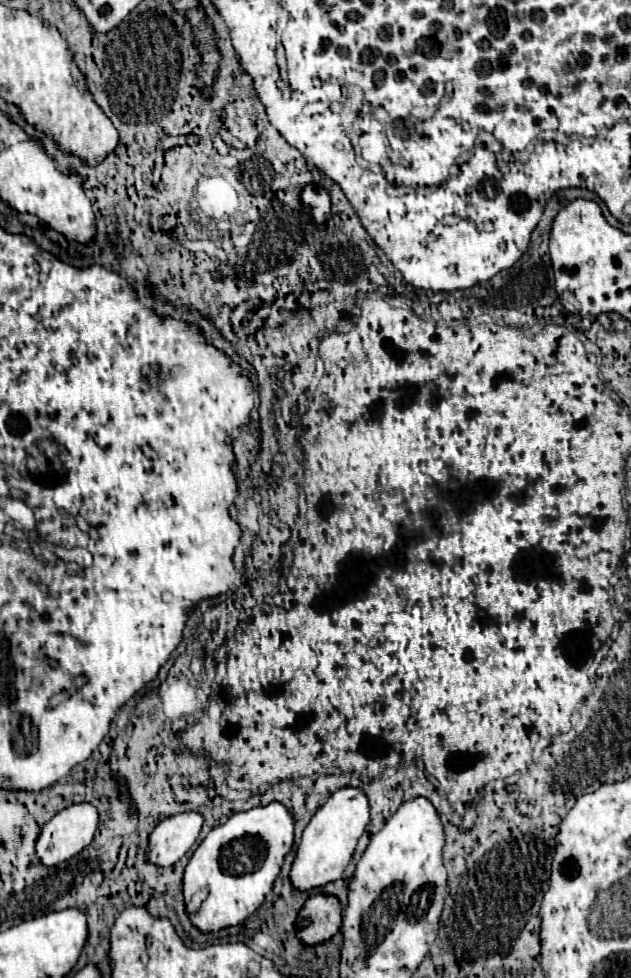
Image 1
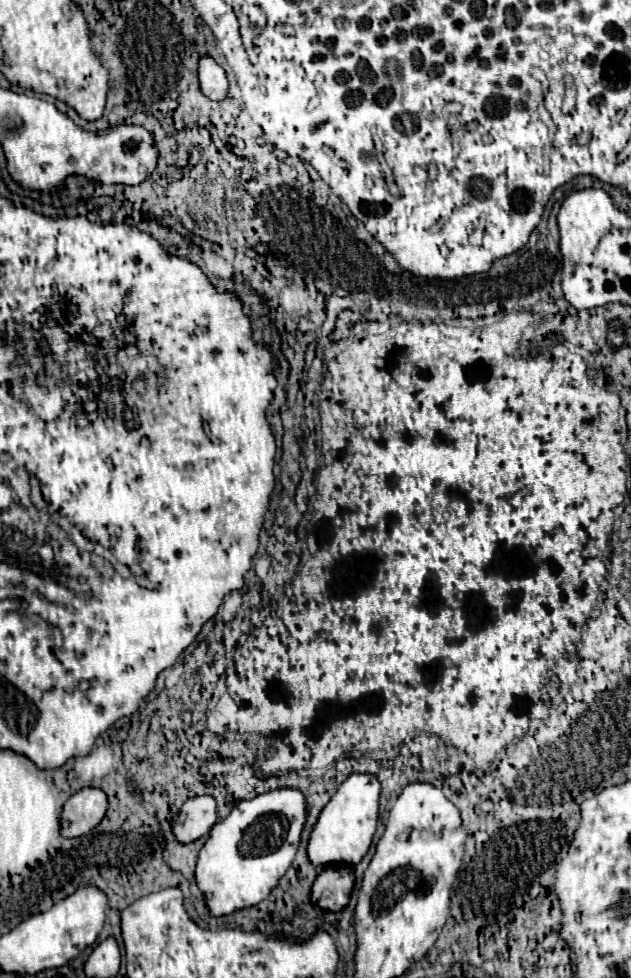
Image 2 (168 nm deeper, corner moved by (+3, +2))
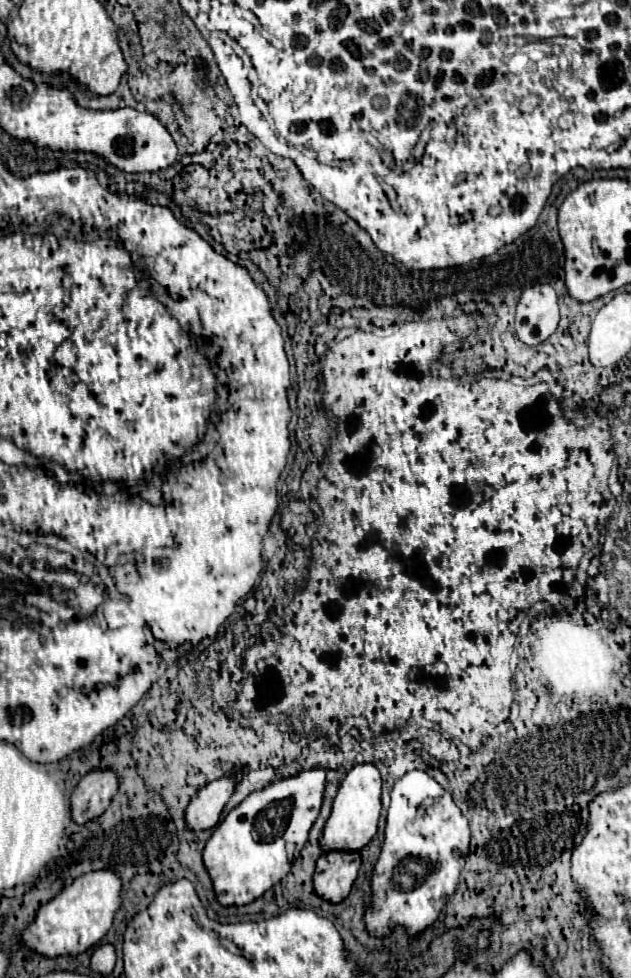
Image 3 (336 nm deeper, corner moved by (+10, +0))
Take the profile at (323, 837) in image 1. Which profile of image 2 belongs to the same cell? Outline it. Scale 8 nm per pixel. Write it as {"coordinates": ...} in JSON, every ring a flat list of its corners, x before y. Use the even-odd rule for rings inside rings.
{"coordinates":[[352,774,342,782,342,786,336,790,336,794,320,812,318,822,310,832,308,860,314,866,318,868,338,866,338,864,354,866,362,860,376,832,378,794,380,794,380,782,370,774]]}

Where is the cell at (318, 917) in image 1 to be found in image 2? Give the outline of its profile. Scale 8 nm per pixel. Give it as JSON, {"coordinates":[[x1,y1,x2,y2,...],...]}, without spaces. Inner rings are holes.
{"coordinates":[[328,866,316,878,310,900,322,910,338,912,348,904,352,886,354,874,350,866]]}

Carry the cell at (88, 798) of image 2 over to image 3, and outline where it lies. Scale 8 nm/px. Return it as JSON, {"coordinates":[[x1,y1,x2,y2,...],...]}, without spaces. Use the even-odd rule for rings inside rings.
{"coordinates":[[91,770,87,772,71,796,71,814,77,824,85,824,101,816,111,798,117,794,119,776,115,770]]}

